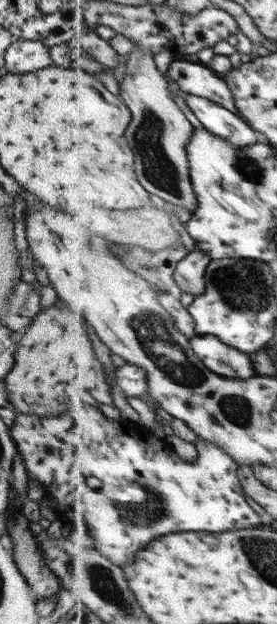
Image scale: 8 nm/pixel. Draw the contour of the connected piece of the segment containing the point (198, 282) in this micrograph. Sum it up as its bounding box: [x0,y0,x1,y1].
[174,249,211,298]

